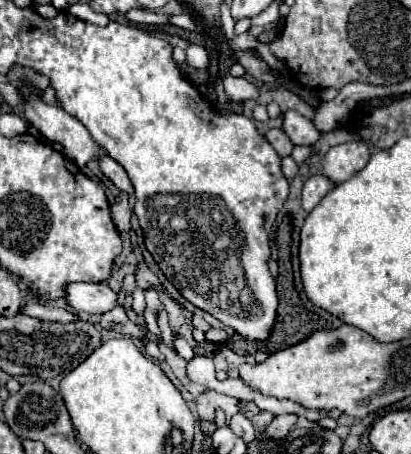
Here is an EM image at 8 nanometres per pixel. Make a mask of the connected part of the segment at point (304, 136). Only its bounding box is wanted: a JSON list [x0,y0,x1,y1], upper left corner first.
[281,110,319,146]

